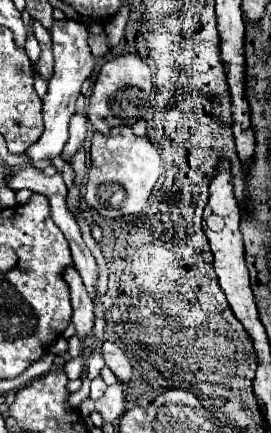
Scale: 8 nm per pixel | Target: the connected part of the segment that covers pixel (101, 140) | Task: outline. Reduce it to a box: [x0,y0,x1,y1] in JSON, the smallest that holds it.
[85,125,163,217]

